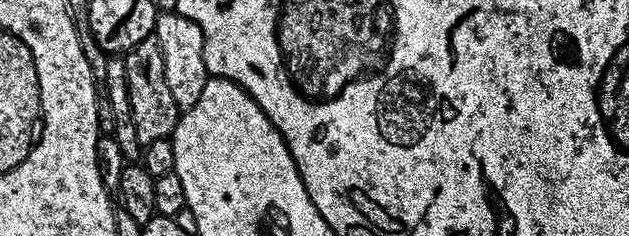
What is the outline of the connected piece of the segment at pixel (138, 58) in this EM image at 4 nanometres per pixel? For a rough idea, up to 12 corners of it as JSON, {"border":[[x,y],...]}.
{"border":[[150,35],[124,54],[138,146],[172,138],[179,110]]}

